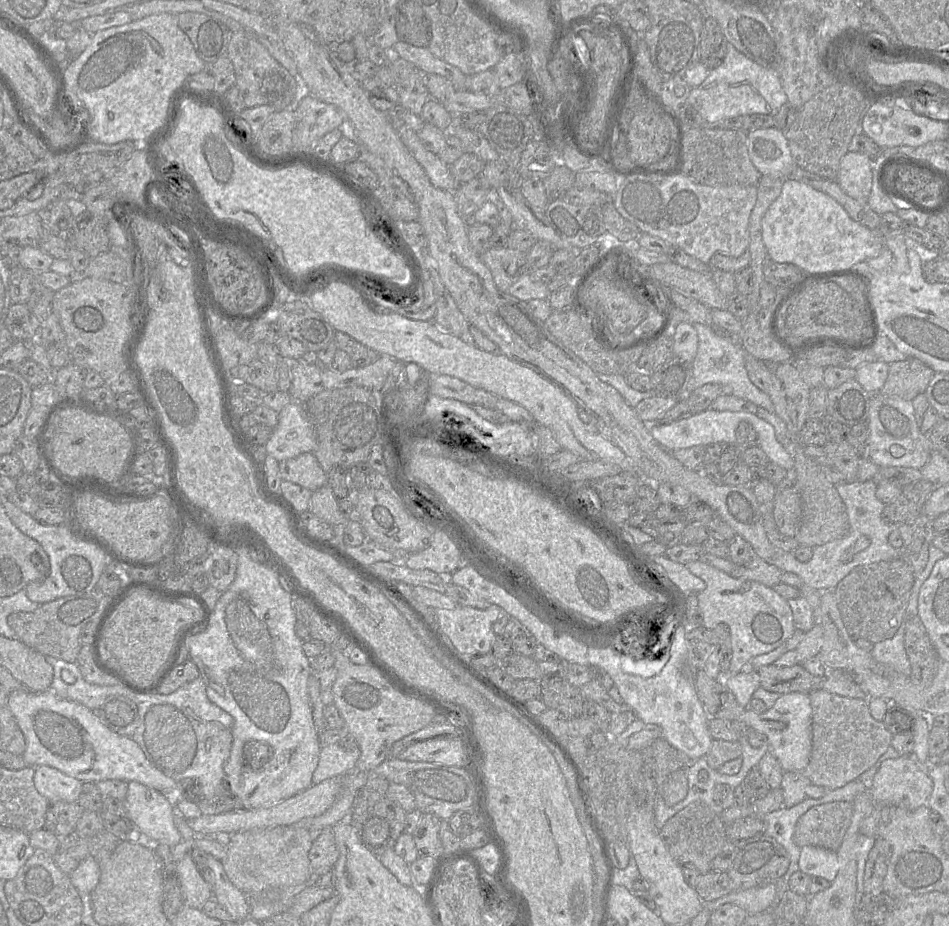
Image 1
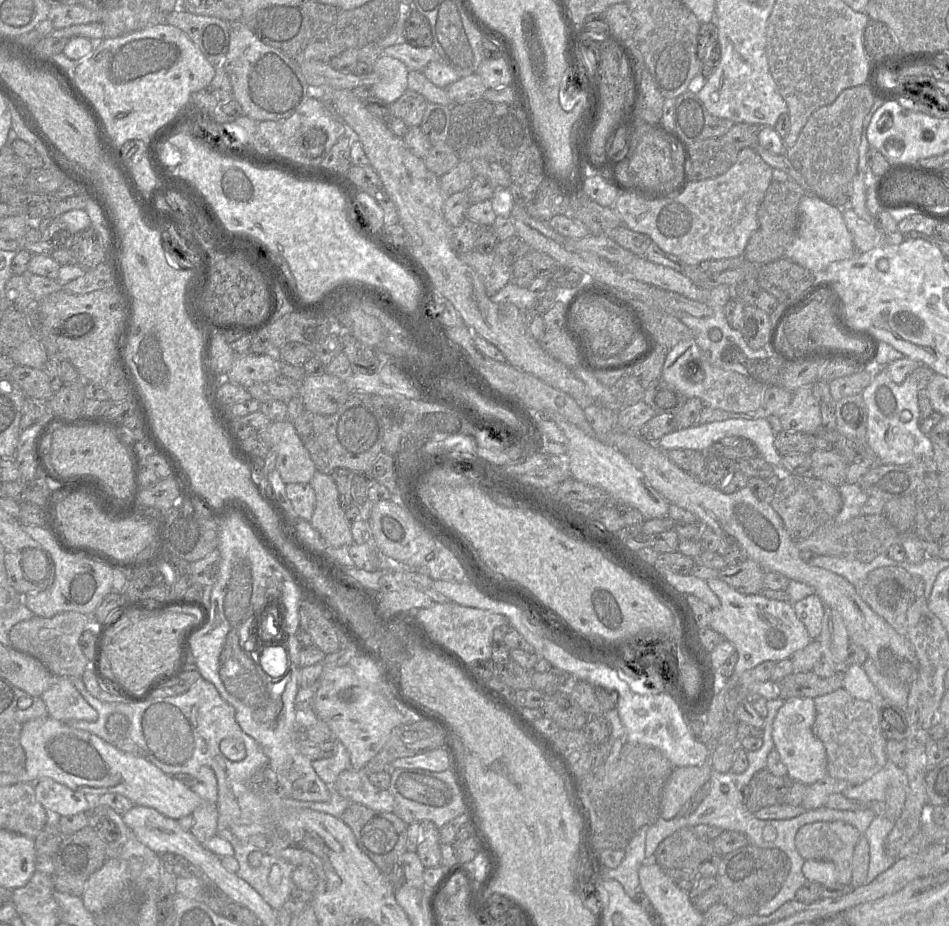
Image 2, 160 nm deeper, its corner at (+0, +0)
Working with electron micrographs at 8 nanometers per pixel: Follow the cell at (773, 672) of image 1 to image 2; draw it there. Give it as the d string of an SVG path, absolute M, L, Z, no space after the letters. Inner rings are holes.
M844 668L829 677L819 677L813 671L792 672L776 681L779 697L787 700L792 697L811 697L825 695L843 687Z

